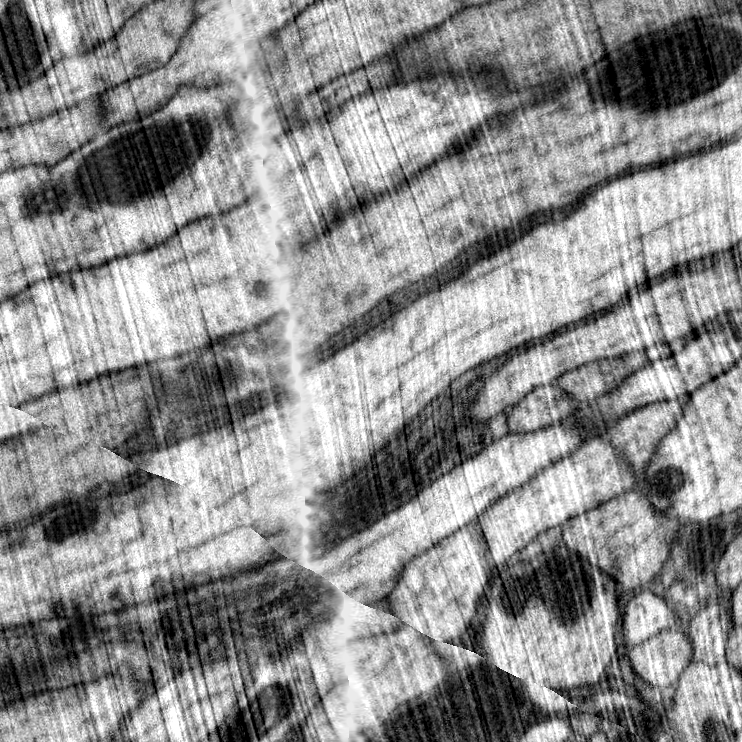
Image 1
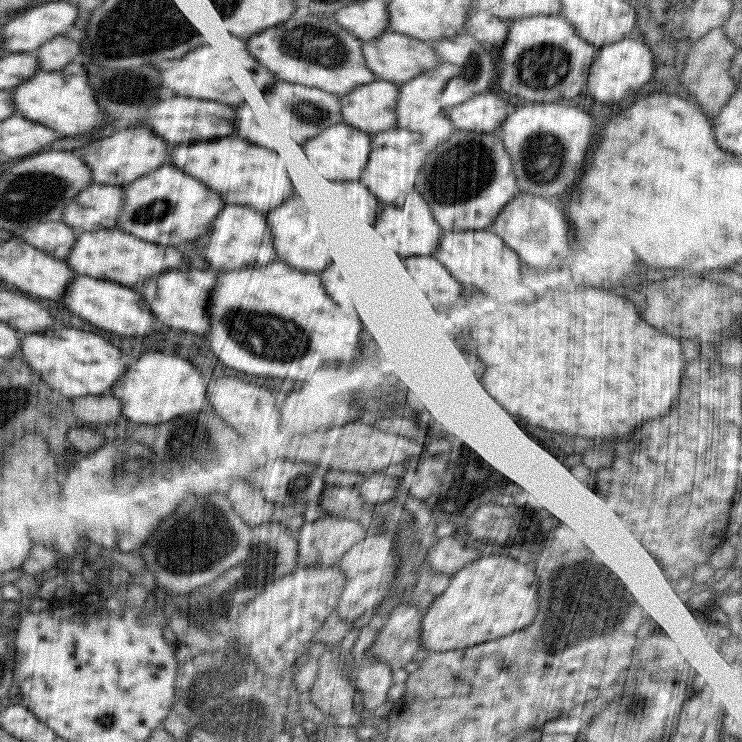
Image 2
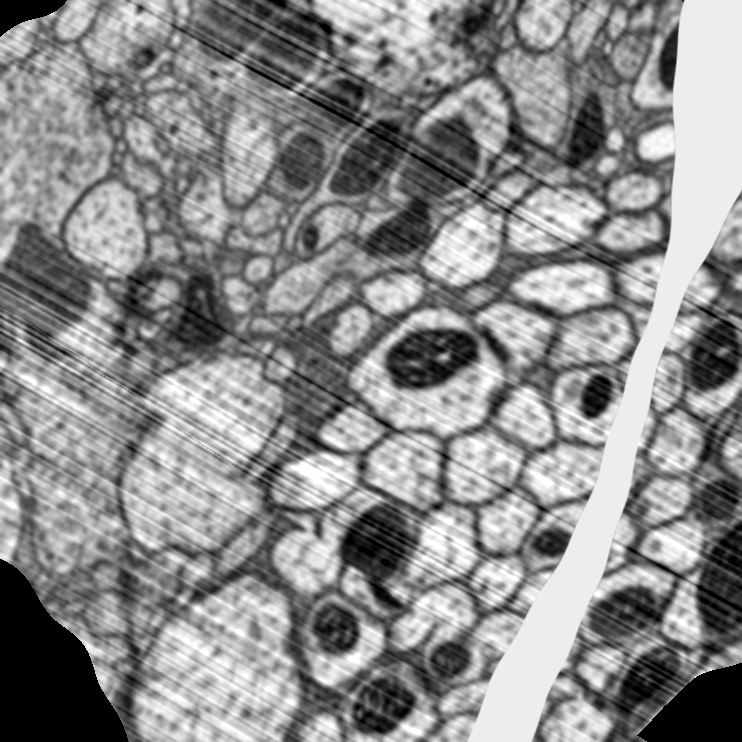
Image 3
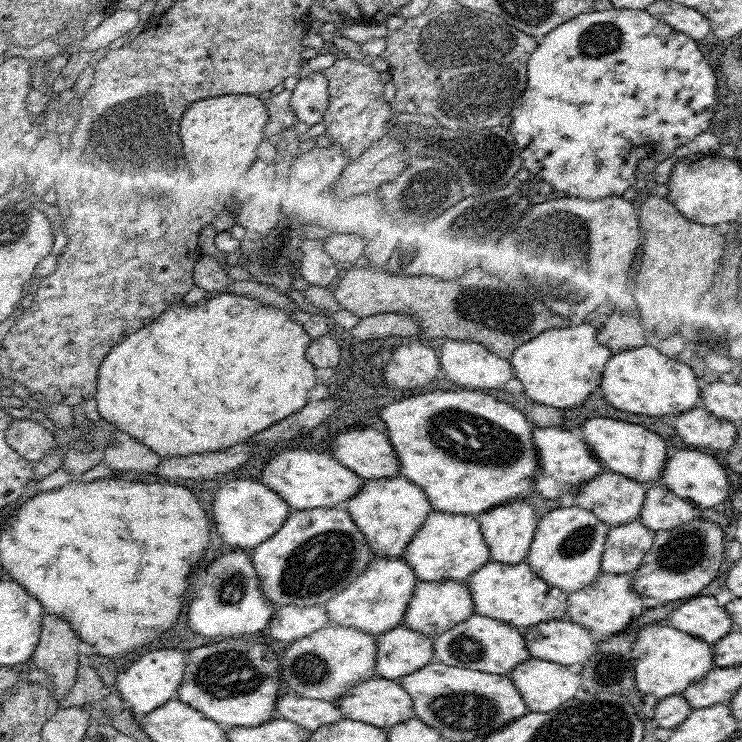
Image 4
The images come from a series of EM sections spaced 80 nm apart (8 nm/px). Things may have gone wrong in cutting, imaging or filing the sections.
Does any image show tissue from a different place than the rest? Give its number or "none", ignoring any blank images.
1

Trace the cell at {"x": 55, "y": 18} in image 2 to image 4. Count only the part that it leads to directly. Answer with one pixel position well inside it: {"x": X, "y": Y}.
{"x": 704, "y": 728}

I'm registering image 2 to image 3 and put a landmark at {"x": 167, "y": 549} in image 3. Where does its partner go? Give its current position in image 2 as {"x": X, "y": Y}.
{"x": 656, "y": 319}

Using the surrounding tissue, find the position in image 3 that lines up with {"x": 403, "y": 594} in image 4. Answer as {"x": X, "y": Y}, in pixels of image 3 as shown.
{"x": 475, "y": 532}

